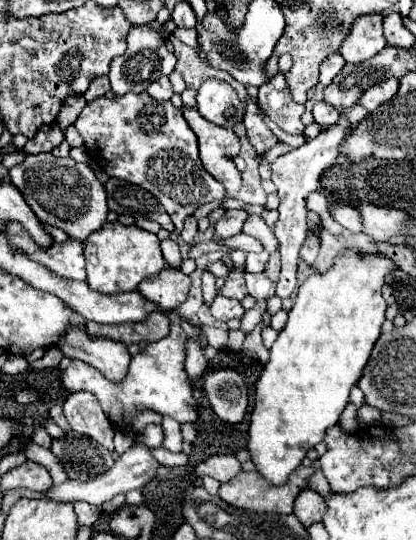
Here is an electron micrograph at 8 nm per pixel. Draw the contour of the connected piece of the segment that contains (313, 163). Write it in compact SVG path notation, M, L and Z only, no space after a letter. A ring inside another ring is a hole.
M345 115L339 117L337 125L331 125L329 129L321 131L315 139L311 139L309 143L301 145L299 149L293 149L287 155L281 155L275 159L275 163L271 165L273 175L271 181L275 181L277 191L279 191L279 221L273 227L275 237L279 239L279 249L281 249L281 261L283 261L283 269L281 269L281 279L277 283L277 297L285 299L289 297L295 289L297 289L297 263L299 263L299 249L303 245L303 241L307 239L307 195L313 191L319 191L319 177L321 173L331 167L335 163L335 159L339 157L339 145L343 143L343 137L347 133L351 133L353 125L349 123L349 119Z

